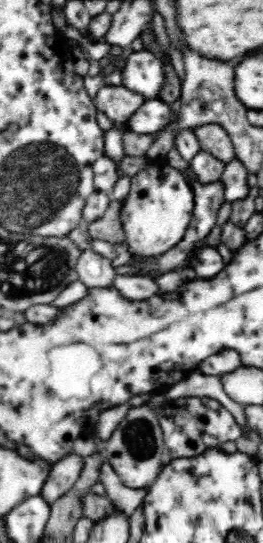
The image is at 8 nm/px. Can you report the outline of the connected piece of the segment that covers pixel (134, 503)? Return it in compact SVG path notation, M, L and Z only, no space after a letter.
M106 462L100 470L100 483L108 493L107 498L126 515L127 519L143 504L147 488L132 489L122 483L114 468Z

